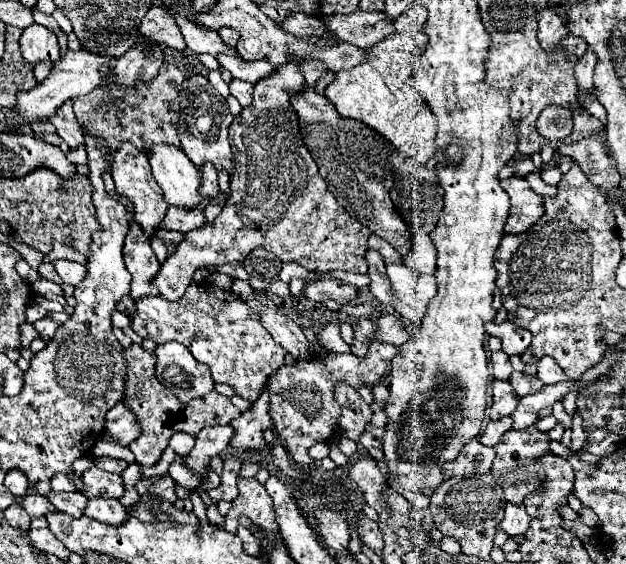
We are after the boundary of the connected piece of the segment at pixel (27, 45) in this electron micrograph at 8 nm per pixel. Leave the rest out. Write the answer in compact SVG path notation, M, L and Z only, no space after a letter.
M31 24L29 28L25 28L19 44L21 44L23 58L31 64L37 64L37 62L43 62L43 60L55 62L59 58L57 36L51 30L47 30L45 26Z

